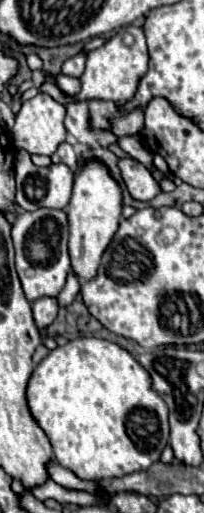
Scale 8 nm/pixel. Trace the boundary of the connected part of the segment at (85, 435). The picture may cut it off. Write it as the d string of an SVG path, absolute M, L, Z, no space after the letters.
M75 338L49 352L33 370L27 384L27 402L53 446L55 460L83 480L109 480L147 470L169 442L167 404L151 388L151 376L127 350L101 338Z

